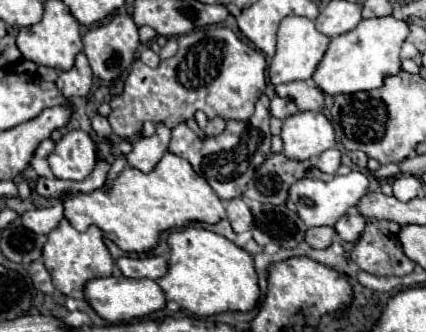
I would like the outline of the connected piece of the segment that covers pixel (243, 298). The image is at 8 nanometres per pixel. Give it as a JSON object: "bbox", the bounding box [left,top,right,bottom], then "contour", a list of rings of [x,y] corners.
{"bbox":[158,226,260,316],"contour":[[[188,226],[184,232],[172,232],[168,236],[168,244],[170,244],[170,270],[166,276],[158,280],[168,300],[178,302],[182,308],[190,310],[196,316],[214,316],[220,312],[248,312],[256,306],[260,298],[260,288],[258,274],[254,270],[254,258],[250,252],[246,252],[244,248],[236,246],[234,242],[220,234],[196,226]]]}

